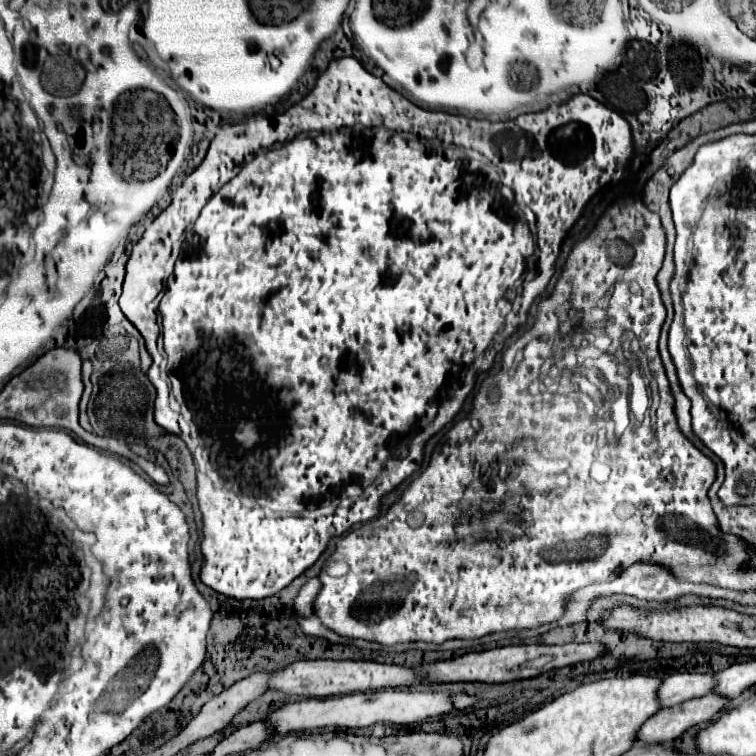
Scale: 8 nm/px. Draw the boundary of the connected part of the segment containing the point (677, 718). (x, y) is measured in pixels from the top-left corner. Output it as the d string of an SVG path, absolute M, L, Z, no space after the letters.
M712 693L700 699L684 701L676 707L664 707L644 723L638 739L644 743L674 741L682 737L688 729L710 721L714 715L720 713L726 703L730 703L730 699Z

